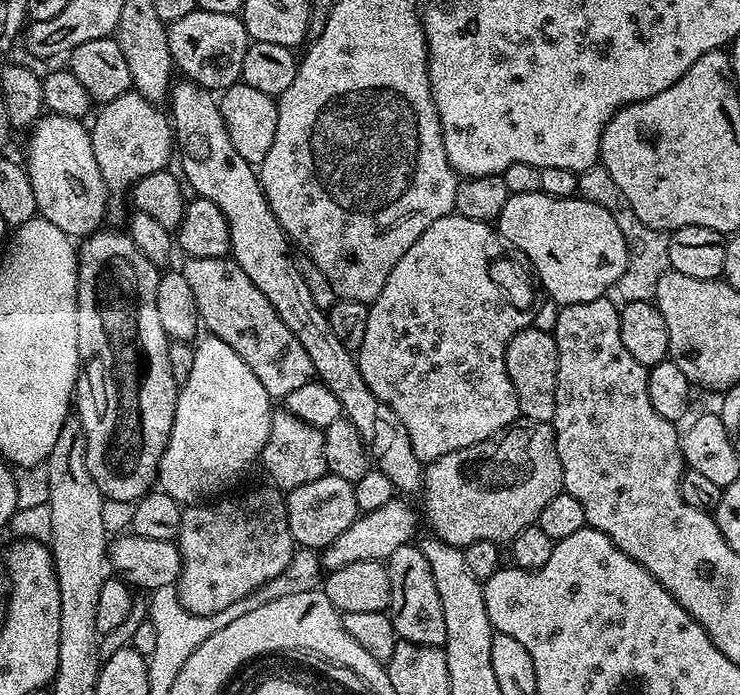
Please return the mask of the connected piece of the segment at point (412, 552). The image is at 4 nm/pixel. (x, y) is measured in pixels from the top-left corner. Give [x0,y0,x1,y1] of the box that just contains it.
[386,542,446,648]

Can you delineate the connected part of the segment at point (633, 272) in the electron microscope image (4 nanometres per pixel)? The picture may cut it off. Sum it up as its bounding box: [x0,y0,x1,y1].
[578,166,670,304]

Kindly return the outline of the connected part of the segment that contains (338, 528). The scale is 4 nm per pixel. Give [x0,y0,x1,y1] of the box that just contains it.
[285,473,360,550]

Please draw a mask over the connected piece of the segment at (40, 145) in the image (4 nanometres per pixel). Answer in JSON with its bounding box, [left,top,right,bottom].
[28,115,110,236]

